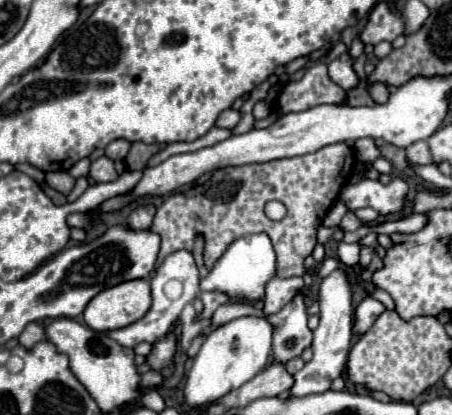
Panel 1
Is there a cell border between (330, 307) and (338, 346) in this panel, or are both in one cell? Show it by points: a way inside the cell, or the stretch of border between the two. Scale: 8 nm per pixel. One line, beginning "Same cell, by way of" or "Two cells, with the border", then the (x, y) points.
Same cell, by way of (335, 346)

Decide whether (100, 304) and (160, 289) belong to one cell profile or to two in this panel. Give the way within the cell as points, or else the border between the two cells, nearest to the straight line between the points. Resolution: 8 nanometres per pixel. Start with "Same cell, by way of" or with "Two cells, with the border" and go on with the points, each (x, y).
Two cells, with the border (108, 332), (128, 327), (131, 323), (135, 323), (135, 321), (142, 319), (146, 315), (152, 303), (148, 279)

